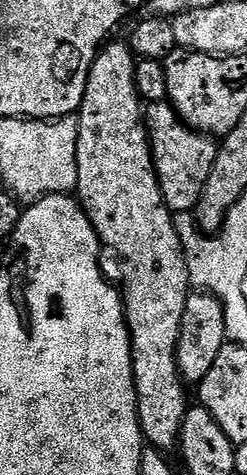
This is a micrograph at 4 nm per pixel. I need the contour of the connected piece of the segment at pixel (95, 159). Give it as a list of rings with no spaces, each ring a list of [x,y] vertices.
[[[107,43],[90,67],[82,106],[76,113],[76,199],[92,222],[99,245],[118,259],[117,283],[120,285],[122,303],[126,306],[126,324],[130,328],[134,384],[138,387],[138,421],[142,424],[145,443],[159,450],[174,450],[178,447],[178,435],[182,433],[188,407],[188,388],[178,369],[177,347],[192,285],[180,234],[174,225],[174,216],[162,197],[158,173],[154,171],[154,155],[150,153],[150,138],[146,134],[144,101],[136,90],[136,56],[129,43],[114,43]]]

